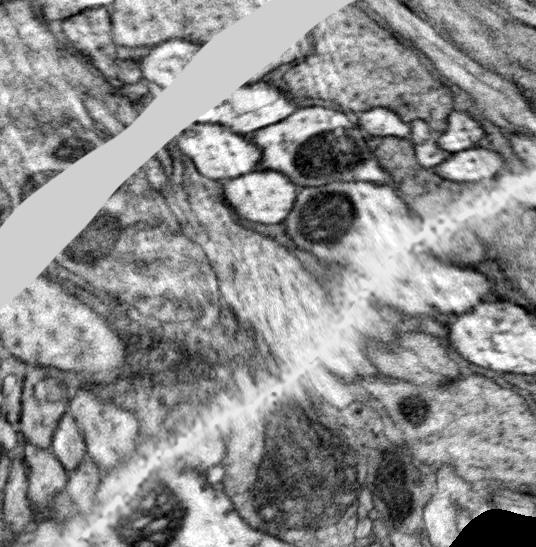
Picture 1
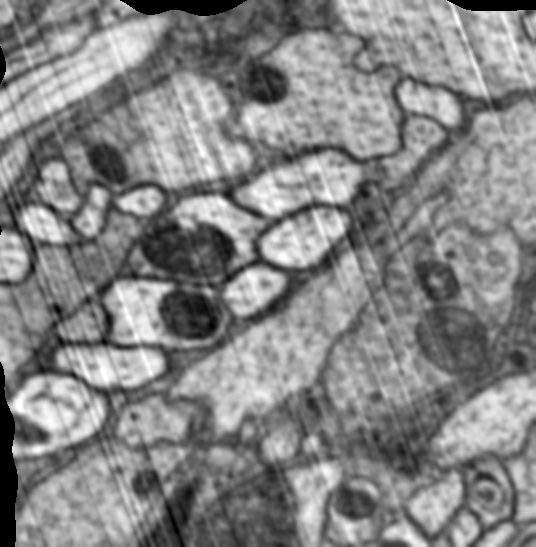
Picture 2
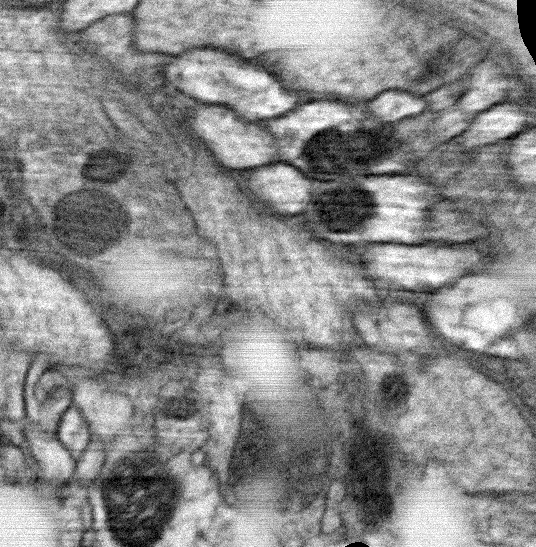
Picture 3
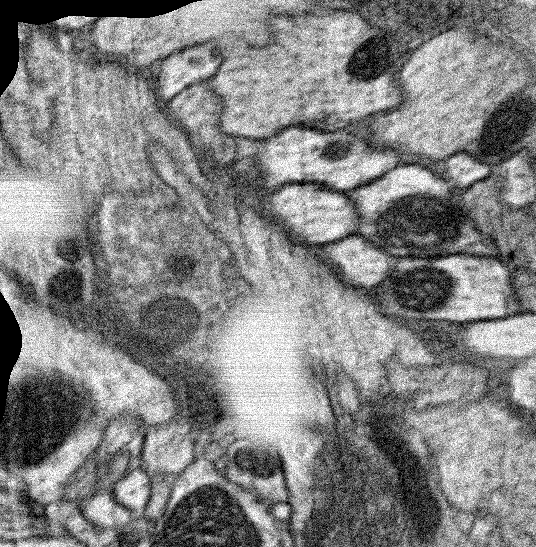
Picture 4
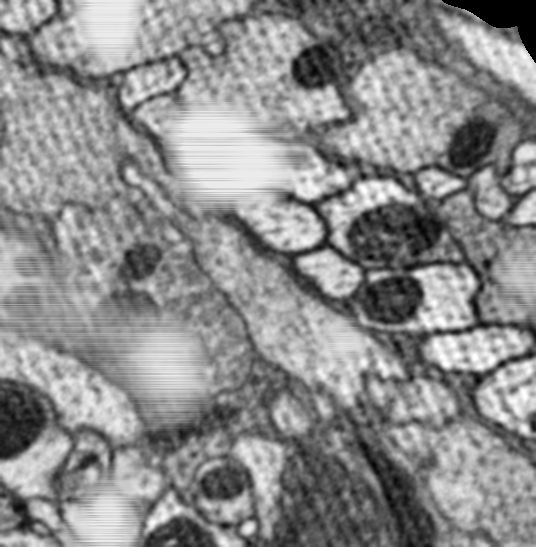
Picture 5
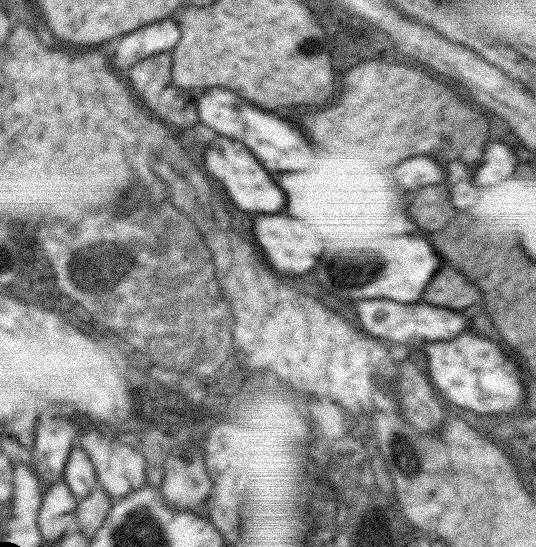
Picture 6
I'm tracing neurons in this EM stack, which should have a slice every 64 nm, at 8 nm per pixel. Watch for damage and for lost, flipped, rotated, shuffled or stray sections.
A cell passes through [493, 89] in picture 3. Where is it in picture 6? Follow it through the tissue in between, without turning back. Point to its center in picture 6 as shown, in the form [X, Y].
[500, 158]

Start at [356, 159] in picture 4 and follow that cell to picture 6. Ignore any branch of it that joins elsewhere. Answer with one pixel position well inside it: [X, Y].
[277, 143]

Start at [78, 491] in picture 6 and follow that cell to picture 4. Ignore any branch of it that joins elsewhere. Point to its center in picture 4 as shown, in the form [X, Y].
[133, 488]

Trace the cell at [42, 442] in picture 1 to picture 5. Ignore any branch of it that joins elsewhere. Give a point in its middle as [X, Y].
[89, 448]

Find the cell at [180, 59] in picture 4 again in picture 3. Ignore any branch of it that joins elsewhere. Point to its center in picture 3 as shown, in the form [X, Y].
[82, 9]

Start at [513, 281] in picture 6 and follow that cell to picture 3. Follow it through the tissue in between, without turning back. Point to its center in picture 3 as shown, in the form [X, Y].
[520, 224]

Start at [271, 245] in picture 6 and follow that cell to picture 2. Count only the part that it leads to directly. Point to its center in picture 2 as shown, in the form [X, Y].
[257, 287]

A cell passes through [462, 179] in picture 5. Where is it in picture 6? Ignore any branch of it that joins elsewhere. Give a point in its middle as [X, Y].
[416, 173]

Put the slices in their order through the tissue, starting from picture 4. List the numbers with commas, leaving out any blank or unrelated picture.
4, 5, 2, 3, 1, 6

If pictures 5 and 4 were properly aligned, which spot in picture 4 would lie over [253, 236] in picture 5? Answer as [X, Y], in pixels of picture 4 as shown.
[282, 233]

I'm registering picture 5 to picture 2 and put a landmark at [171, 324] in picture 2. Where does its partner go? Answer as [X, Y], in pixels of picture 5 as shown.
[404, 308]

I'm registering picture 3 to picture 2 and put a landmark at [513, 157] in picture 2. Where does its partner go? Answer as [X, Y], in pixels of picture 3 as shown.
[15, 53]

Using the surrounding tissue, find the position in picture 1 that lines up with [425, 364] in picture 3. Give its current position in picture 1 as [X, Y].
[448, 382]

